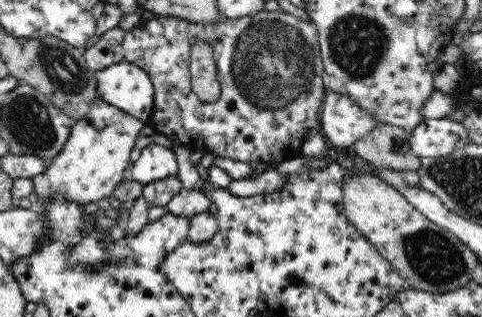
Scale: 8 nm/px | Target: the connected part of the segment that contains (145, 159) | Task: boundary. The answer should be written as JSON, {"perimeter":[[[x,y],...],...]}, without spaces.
{"perimeter":[[[157,144],[145,146],[131,162],[128,177],[142,185],[177,174],[177,161],[172,149]]]}

